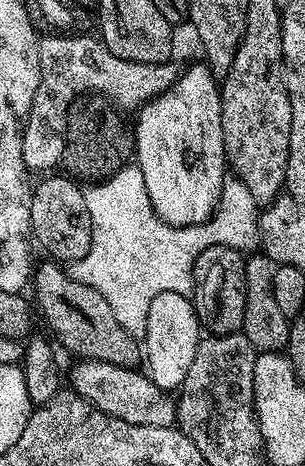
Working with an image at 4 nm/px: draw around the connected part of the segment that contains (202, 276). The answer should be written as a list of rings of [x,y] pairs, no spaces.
[[[205,247],[195,260],[192,273],[195,313],[211,335],[238,333],[245,315],[245,257],[233,247]]]

